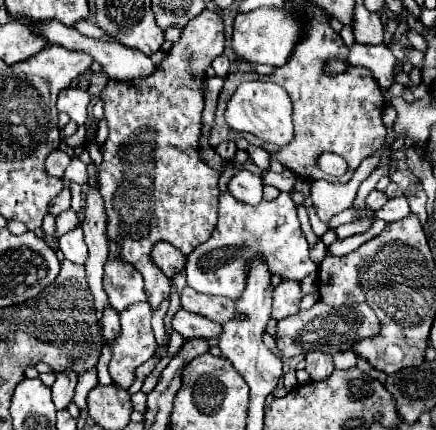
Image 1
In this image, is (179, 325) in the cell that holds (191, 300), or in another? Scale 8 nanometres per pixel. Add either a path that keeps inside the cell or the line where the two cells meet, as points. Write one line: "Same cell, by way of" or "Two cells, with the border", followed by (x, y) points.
Two cells, with the border (182, 308), (184, 310), (187, 310), (188, 312), (193, 312), (194, 314), (199, 314), (200, 316), (205, 316), (210, 320), (222, 323)

